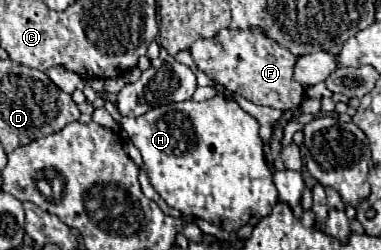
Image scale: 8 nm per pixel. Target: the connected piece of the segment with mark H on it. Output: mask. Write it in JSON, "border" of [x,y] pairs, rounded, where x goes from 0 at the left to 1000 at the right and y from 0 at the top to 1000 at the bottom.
{"border":[[[564,380],[528,412],[444,412],[402,428],[370,468],[318,468],[281,384],[273,388],[273,428],[299,476],[307,476],[307,492],[318,492],[349,580],[370,604],[381,652],[375,676],[391,708],[391,732],[433,796],[444,828],[507,860],[512,876],[575,900],[585,908],[585,924],[606,932],[638,900],[669,908],[690,868],[711,852],[717,820],[727,812],[727,756],[717,740],[711,684],[696,652],[690,556],[680,548],[680,484],[643,452],[612,396]]]}

